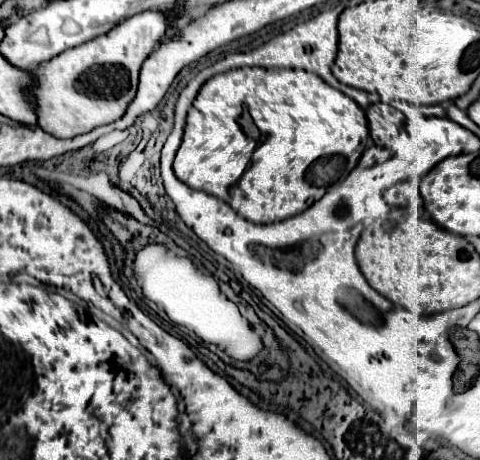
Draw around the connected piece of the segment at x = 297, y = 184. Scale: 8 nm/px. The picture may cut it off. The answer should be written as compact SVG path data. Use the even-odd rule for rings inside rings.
M241 67L241 69L231 69L227 73L215 75L211 77L201 91L197 93L189 115L187 115L187 125L185 125L185 135L183 135L183 143L175 155L175 163L173 163L173 171L175 175L189 187L205 191L209 195L219 197L221 201L229 203L241 217L245 217L251 223L273 223L273 221L281 221L287 217L293 217L297 211L305 211L309 209L317 199L321 199L327 191L329 191L329 183L345 173L351 173L351 169L357 165L359 157L365 151L365 143L369 139L369 129L367 129L367 119L363 109L353 103L353 99L345 97L341 91L333 89L331 85L327 85L325 81L321 81L321 77L317 77L315 73L309 71L295 71L295 69L263 69L263 67ZM243 111L247 111L253 119L253 123L259 129L259 139L249 137L243 127L239 125L239 117L243 115Z

